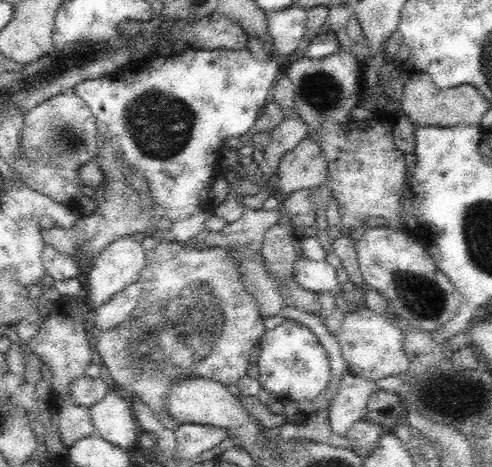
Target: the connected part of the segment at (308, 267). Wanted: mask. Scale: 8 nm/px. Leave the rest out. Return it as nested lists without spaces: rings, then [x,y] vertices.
[[[300,257],[294,264],[293,276],[296,277],[296,283],[317,294],[327,291],[336,297],[345,291],[345,287],[338,282],[336,268],[325,260],[315,262]]]

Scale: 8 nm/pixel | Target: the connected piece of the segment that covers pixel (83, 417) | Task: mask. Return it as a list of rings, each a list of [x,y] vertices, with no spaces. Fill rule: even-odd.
[[[60,404],[58,411],[58,423],[60,437],[62,443],[67,447],[71,447],[77,440],[81,438],[96,435],[96,427],[90,419],[90,411],[88,407],[82,405]]]

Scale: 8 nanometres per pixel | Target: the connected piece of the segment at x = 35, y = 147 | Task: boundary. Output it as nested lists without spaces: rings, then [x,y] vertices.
[[[75,92],[53,96],[24,114],[20,152],[12,158],[10,167],[32,190],[68,206],[74,198],[83,196],[79,170],[95,158],[98,136],[91,110]]]

